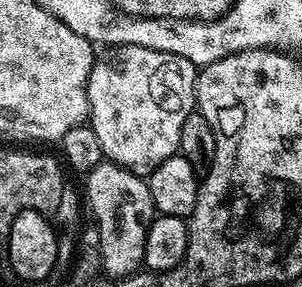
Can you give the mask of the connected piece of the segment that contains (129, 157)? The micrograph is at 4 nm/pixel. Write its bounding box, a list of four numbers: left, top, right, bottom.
[88,45,198,177]

